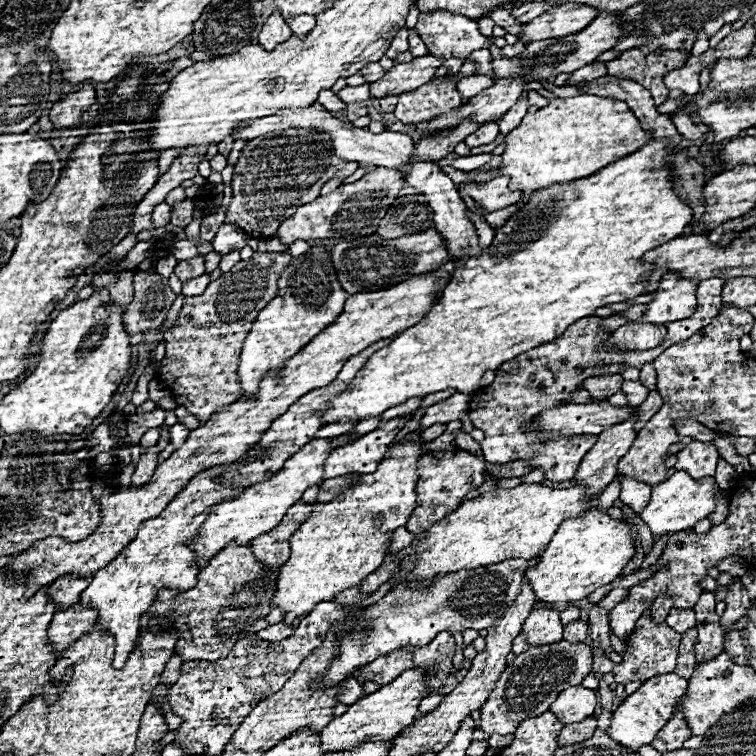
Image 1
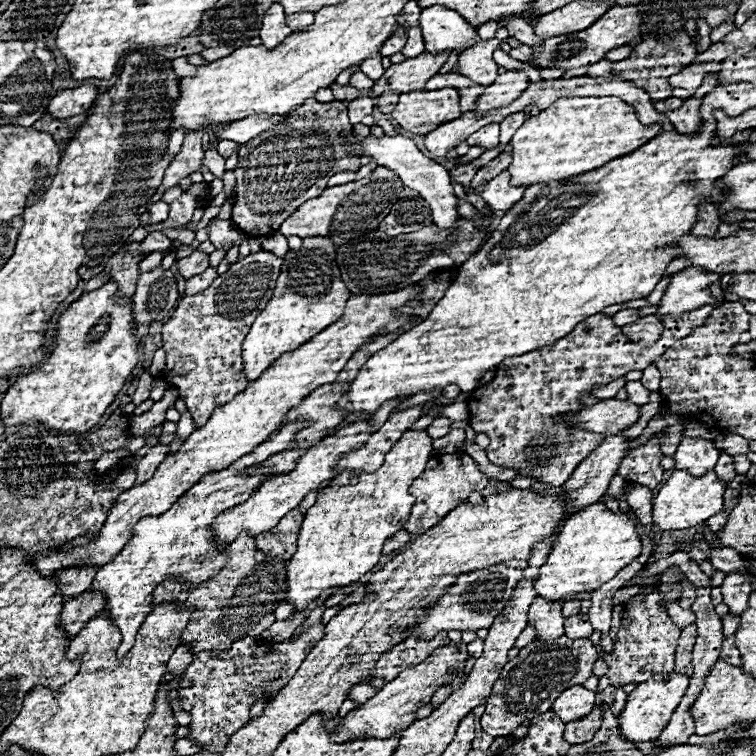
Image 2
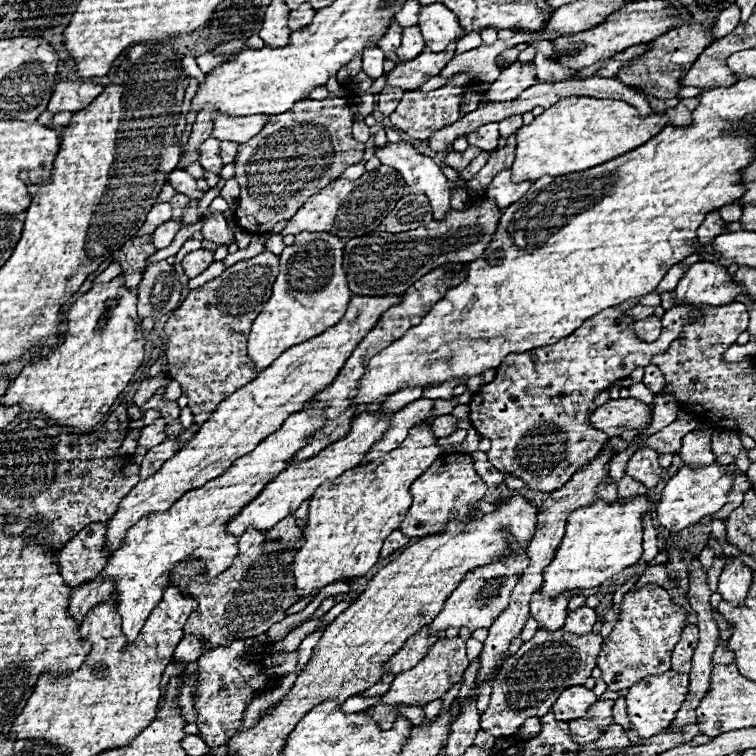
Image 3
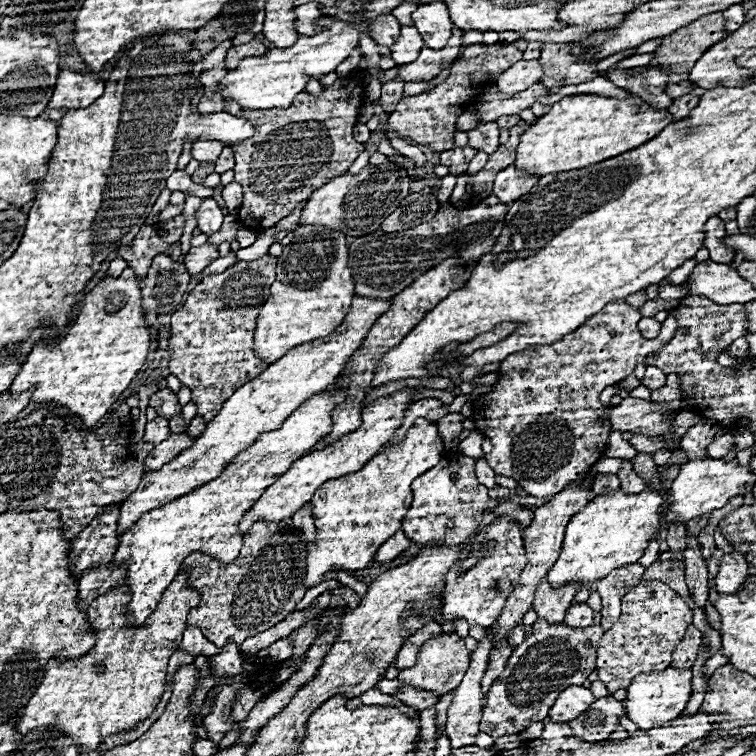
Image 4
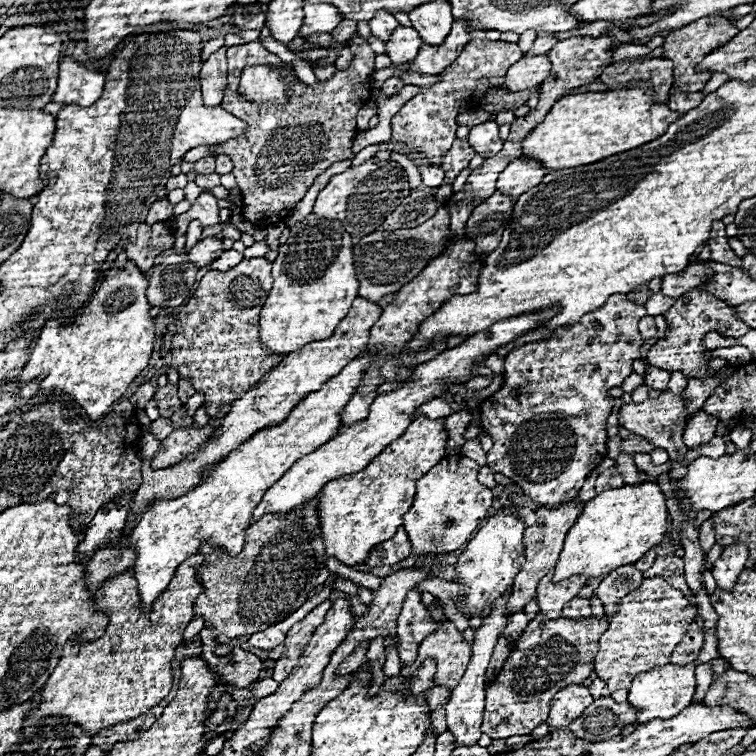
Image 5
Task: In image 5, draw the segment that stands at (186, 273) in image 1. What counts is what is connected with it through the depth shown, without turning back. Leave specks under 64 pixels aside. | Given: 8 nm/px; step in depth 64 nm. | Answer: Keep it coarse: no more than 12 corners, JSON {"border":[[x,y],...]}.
{"border":[[216,236],[200,240],[188,258],[198,268],[212,264],[224,252]]}

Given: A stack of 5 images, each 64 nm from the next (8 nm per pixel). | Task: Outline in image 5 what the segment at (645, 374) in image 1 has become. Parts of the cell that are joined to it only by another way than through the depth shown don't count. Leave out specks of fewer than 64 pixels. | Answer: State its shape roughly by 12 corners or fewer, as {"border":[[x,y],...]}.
{"border":[[648,370],[644,384],[654,390],[666,390],[670,372]]}

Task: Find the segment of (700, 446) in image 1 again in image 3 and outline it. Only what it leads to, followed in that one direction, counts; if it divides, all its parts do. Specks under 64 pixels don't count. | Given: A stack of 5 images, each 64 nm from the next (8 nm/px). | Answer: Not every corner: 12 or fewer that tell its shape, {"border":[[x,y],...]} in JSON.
{"border":[[698,424],[682,438],[678,456],[686,466],[714,464],[714,428]]}

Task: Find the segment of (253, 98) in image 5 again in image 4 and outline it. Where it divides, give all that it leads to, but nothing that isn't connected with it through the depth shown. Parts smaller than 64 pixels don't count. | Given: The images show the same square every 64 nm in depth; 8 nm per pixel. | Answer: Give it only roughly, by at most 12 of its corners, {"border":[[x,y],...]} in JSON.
{"border":[[368,22],[246,58],[220,84],[244,108],[288,108],[358,46]]}

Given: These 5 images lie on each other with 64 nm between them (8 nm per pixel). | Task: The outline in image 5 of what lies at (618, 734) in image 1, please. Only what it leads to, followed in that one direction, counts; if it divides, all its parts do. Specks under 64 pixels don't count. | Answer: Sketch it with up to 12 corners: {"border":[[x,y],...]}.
{"border":[[666,664],[634,678],[638,722],[692,704],[696,664]]}

